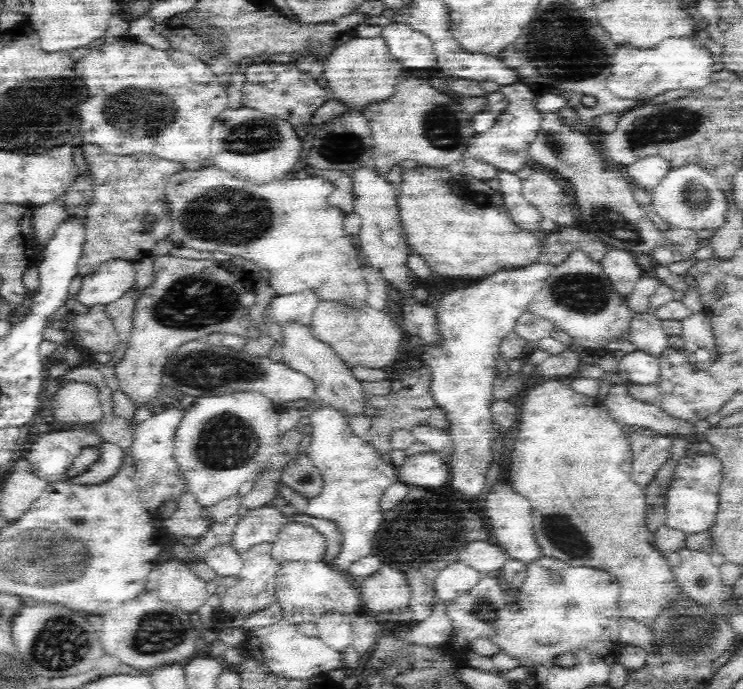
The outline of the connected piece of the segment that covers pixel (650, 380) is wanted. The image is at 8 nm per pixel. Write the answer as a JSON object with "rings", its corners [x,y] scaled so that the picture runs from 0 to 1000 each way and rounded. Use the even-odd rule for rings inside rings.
{"rings":[[[859,507],[834,514],[832,534],[843,554],[864,559],[879,557],[891,540],[887,517]]]}

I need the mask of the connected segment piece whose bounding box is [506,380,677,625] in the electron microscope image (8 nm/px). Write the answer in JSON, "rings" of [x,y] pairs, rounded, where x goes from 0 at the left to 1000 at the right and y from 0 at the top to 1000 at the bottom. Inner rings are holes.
{"rings":[[[740,552],[717,563],[704,578],[697,628],[689,640],[685,701],[713,726],[715,761],[728,804],[766,820],[791,819],[816,829],[834,849],[832,880],[836,894],[873,906],[910,856],[908,839],[880,791],[872,785],[867,711],[848,697],[849,659],[844,621],[832,615],[803,576],[786,575],[766,560]]]}

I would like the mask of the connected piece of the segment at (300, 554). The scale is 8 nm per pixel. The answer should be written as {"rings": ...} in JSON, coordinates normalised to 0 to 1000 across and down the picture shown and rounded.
{"rings":[[[390,758],[376,772],[373,782],[365,787],[365,806],[376,817],[390,813],[433,814],[437,801],[436,778],[420,763],[405,761],[404,758]]]}

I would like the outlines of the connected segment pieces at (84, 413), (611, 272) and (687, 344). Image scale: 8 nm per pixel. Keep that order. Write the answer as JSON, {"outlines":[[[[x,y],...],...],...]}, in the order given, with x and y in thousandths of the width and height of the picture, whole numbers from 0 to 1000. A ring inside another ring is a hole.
{"outlines":[[[[93,553],[83,557],[69,588],[75,612],[83,612],[87,618],[132,612],[139,602],[129,563],[116,554]]],[[[824,360],[806,382],[824,421],[836,433],[843,434],[845,427],[851,427],[856,411],[868,399],[855,376],[855,370],[843,363]]],[[[934,453],[917,467],[919,509],[937,534],[953,534],[964,520],[962,488],[957,460],[946,453]]]]}

